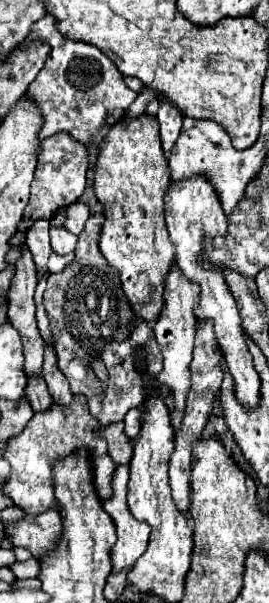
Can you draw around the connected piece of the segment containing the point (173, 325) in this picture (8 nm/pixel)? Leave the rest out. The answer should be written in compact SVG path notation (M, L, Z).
M173 266L165 278L165 304L161 310L159 320L153 326L153 334L155 340L161 348L163 354L163 370L159 372L157 380L161 384L165 384L173 396L175 396L175 412L173 412L173 428L177 430L177 426L181 426L181 414L185 410L185 398L189 392L189 362L191 362L191 352L193 352L193 338L195 338L195 326L197 326L197 318L195 318L195 300L199 294L199 286L189 282L189 278L181 272L179 266Z

